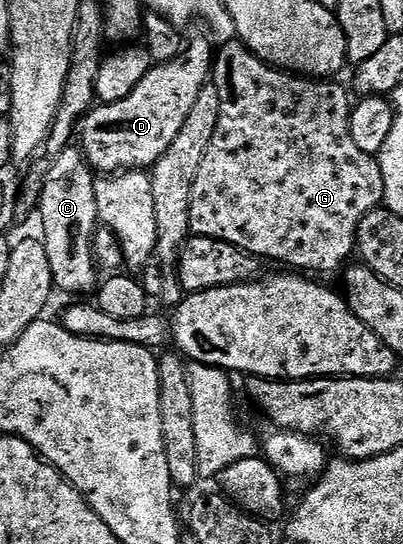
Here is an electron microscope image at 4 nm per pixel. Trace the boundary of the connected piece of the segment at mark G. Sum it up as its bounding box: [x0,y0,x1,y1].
[189,40,384,275]

